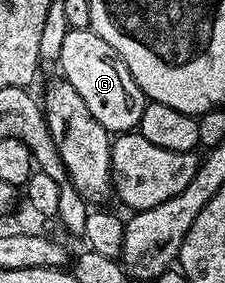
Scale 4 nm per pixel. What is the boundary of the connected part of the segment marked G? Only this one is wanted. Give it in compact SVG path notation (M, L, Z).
M72 30L64 36L57 65L62 66L61 77L76 88L81 99L88 104L88 109L96 120L109 132L130 132L135 129L147 104L147 97L142 89L132 80L128 64L100 37L95 30Z

